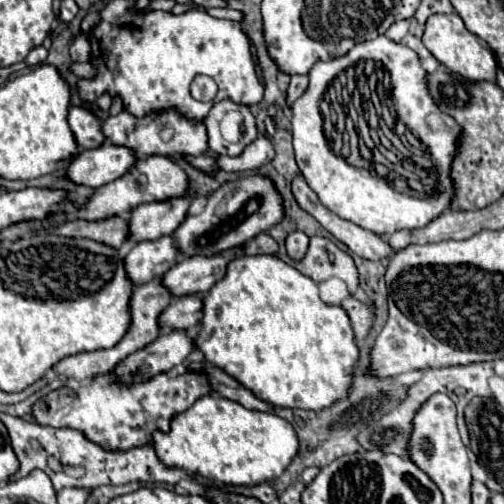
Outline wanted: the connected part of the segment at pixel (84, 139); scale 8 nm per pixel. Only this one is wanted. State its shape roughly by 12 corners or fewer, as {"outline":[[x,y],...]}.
{"outline":[[70,107],[68,123],[80,149],[106,141],[102,121],[86,107]]}

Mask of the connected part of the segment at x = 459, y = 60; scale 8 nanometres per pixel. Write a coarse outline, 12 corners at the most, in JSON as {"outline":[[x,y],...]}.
{"outline":[[458,13],[432,15],[422,41],[452,73],[494,81],[490,45]]}

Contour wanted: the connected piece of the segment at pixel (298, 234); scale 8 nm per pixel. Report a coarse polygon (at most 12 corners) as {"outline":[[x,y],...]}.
{"outline":[[302,231],[286,237],[286,251],[300,261],[308,251],[308,237]]}

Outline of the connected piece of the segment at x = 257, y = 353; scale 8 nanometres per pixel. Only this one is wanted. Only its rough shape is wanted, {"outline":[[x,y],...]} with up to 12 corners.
{"outline":[[274,255],[230,261],[196,347],[256,397],[322,411],[360,349]]}

